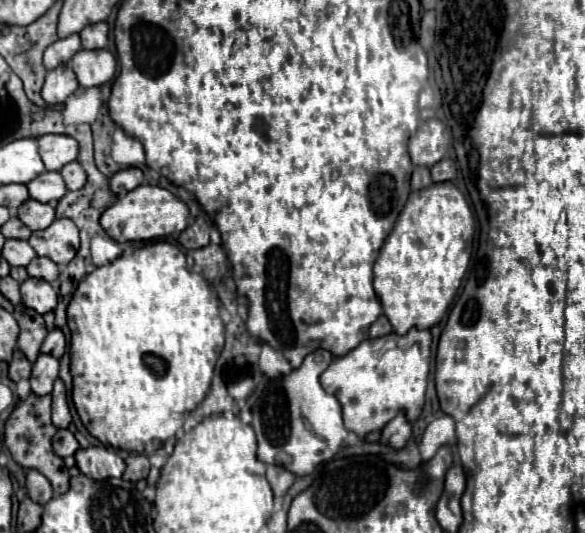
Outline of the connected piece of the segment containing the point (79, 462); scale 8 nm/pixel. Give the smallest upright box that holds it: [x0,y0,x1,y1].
[74,445,126,481]

